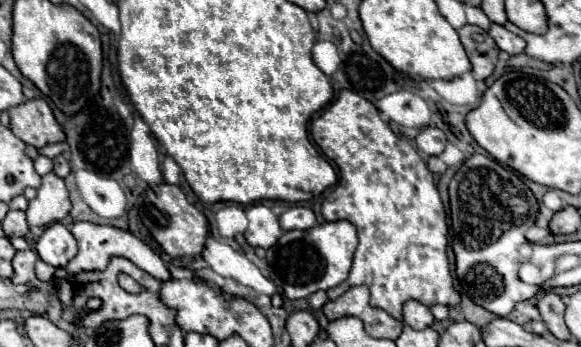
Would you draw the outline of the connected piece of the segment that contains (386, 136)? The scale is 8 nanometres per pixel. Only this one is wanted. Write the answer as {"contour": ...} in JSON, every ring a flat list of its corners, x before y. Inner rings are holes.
{"contour":[[341,90,339,96,327,108,323,108,323,112,311,122,311,136,315,144,323,150,323,154,339,168,339,182,325,198,321,214,327,222,351,222,357,228,359,236,359,246,355,250,351,272,343,284,327,290,329,300,337,300,337,296,341,296,349,288,363,284,371,292,371,306,385,310,397,320,403,320,401,310,407,300,419,300,425,306,457,306,461,298,453,288,447,260,445,208,433,184,433,176,427,170,427,164,419,158,415,146,395,136,389,124,381,120,377,108,351,90]]}

